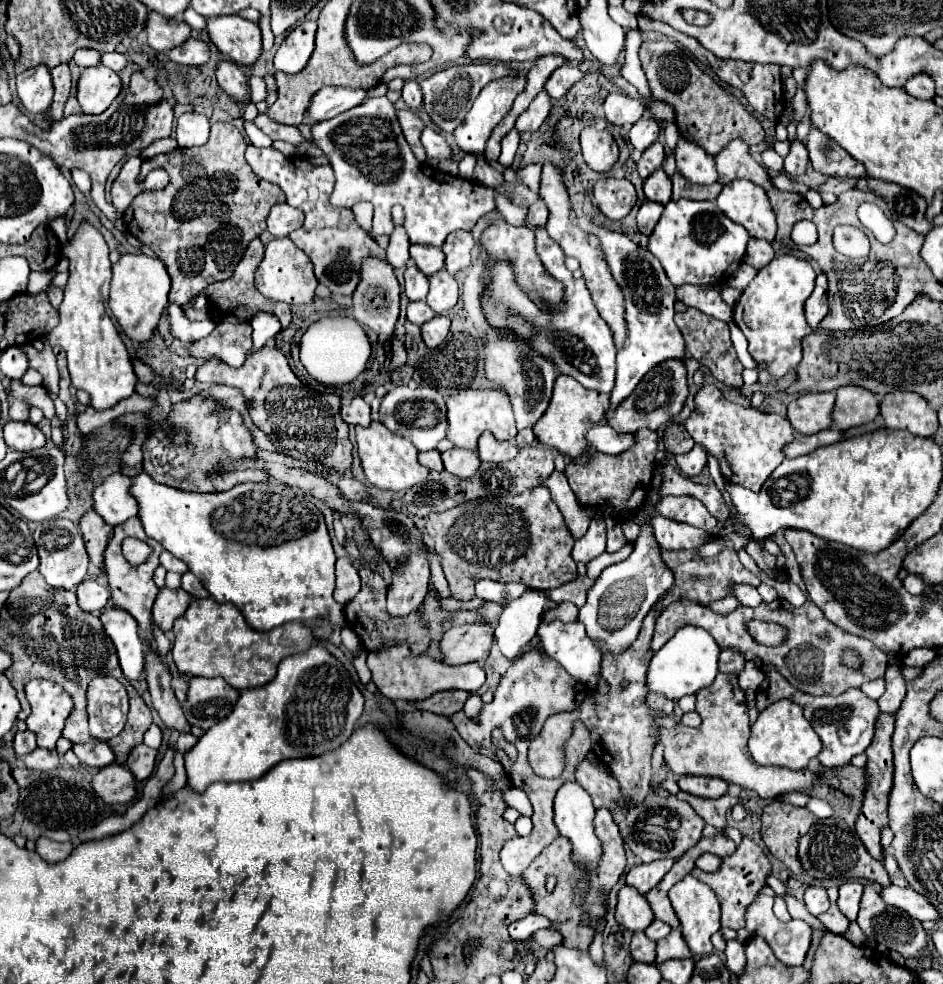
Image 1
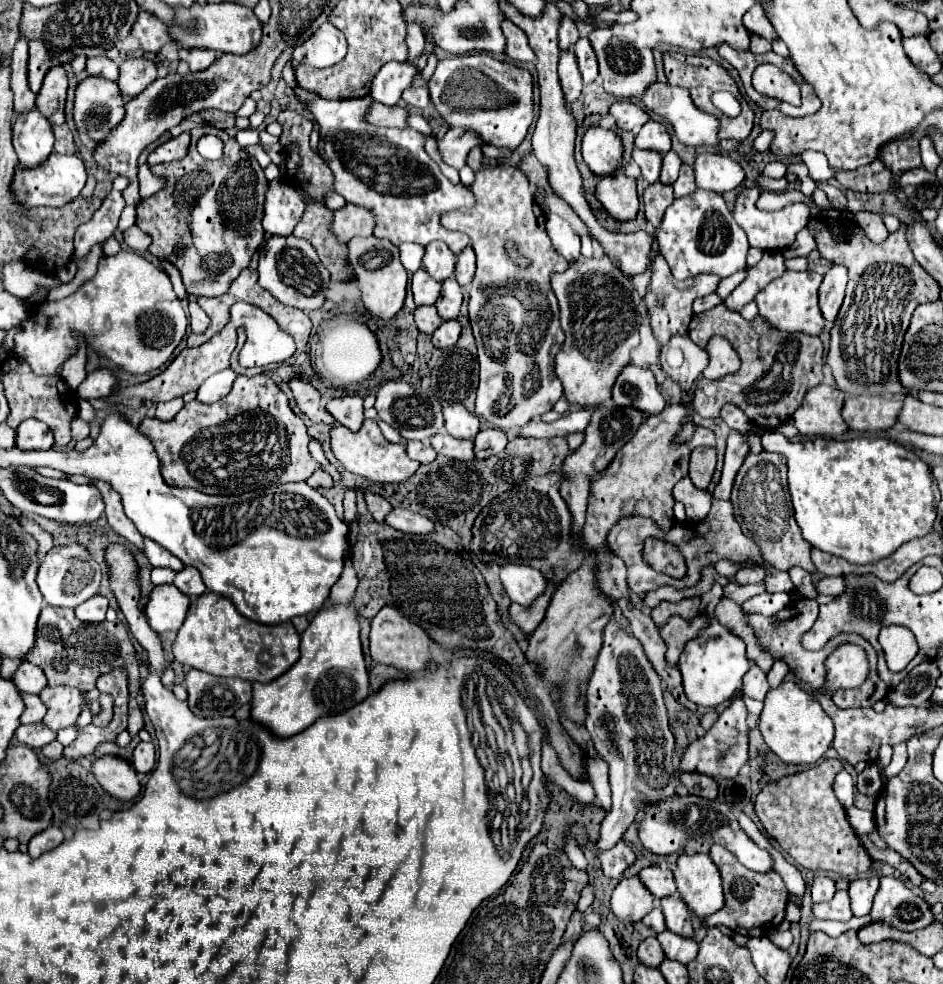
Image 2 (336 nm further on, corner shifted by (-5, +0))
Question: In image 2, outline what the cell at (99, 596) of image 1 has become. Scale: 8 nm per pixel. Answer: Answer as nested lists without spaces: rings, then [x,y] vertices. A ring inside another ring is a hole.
[[[96,594],[76,608],[76,616],[82,622],[102,622],[106,618],[106,610],[108,610],[108,600]]]

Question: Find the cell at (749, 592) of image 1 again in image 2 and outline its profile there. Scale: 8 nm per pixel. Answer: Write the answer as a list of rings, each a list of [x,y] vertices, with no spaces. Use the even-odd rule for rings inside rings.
[[[822,578],[816,584],[818,594],[828,594],[828,596],[838,596],[844,590],[844,580],[842,578]]]

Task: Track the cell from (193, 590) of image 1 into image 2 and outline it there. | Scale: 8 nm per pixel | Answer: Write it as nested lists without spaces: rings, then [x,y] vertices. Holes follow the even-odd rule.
[[[184,566],[184,570],[180,570],[174,578],[174,586],[180,588],[184,594],[188,594],[190,598],[202,596],[206,592],[206,586],[202,582],[202,576],[198,572],[198,568],[192,566]]]

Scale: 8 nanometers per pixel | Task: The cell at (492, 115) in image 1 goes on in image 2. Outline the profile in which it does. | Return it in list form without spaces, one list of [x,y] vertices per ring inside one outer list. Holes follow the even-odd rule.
[[[448,128],[442,140],[438,140],[438,150],[442,154],[442,160],[450,164],[452,168],[460,170],[466,166],[466,156],[474,146],[482,146],[484,142],[474,132],[468,132],[466,128]]]

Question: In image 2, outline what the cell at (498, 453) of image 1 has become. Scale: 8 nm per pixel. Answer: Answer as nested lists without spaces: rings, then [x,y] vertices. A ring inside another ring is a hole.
[[[484,428],[478,432],[478,436],[474,438],[474,454],[476,458],[484,460],[492,454],[498,454],[506,448],[508,444],[508,436],[504,430],[500,428]]]

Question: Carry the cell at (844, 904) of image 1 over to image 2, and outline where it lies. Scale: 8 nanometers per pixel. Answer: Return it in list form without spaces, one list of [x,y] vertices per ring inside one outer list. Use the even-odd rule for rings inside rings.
[[[864,876],[854,878],[850,882],[850,900],[852,900],[852,914],[854,916],[866,916],[872,908],[874,894],[878,892],[878,876]]]

